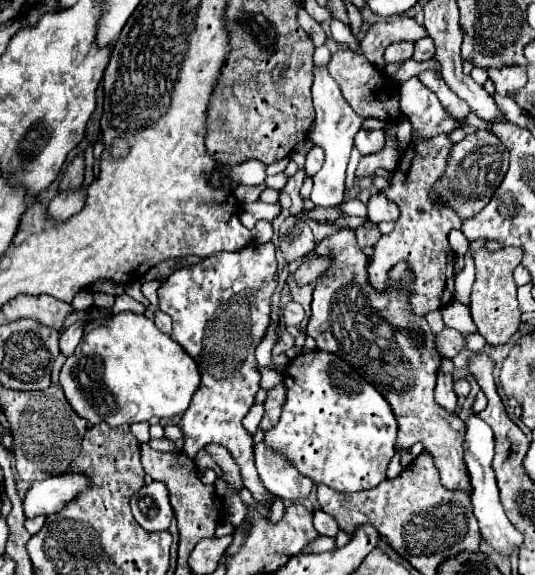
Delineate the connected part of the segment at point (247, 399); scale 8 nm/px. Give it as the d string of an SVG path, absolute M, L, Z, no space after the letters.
M250 243L248 247L234 251L234 253L216 253L212 257L206 257L204 261L184 267L182 271L174 271L158 291L158 309L172 317L172 339L184 347L184 351L196 359L200 367L200 389L196 395L192 395L192 403L188 411L184 411L178 427L184 433L184 453L188 457L196 457L200 449L204 449L210 443L218 443L230 451L234 461L242 469L242 479L246 489L254 495L258 503L264 503L266 507L272 507L274 495L270 495L264 485L258 479L256 467L254 467L254 441L252 435L244 429L242 419L254 405L254 395L260 389L260 371L254 359L254 351L262 337L266 335L266 329L270 325L270 297L276 289L276 249L272 243Z

